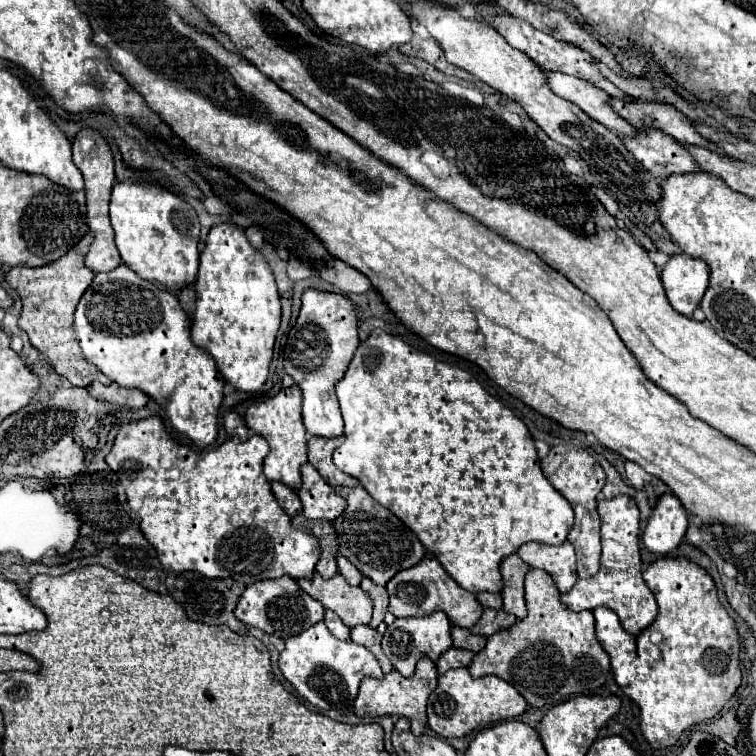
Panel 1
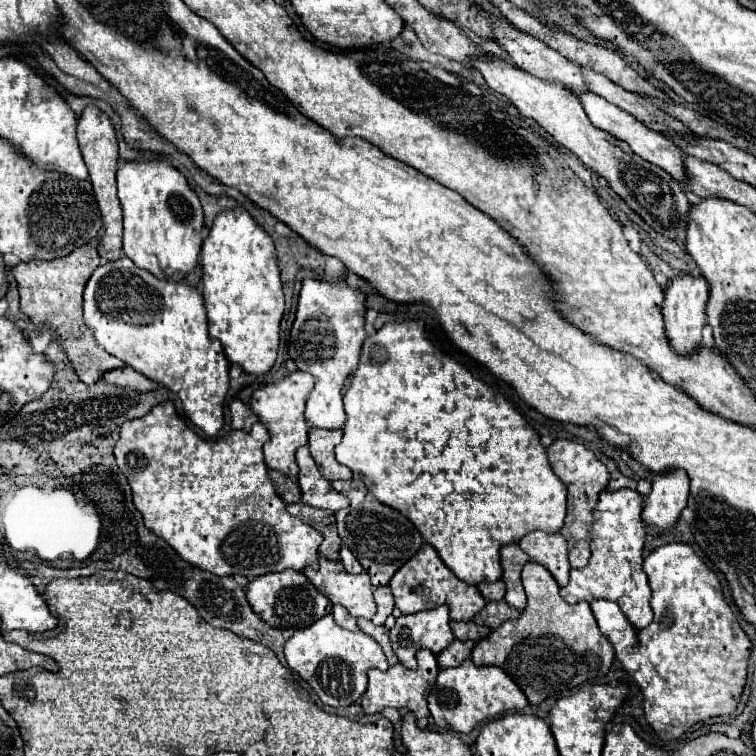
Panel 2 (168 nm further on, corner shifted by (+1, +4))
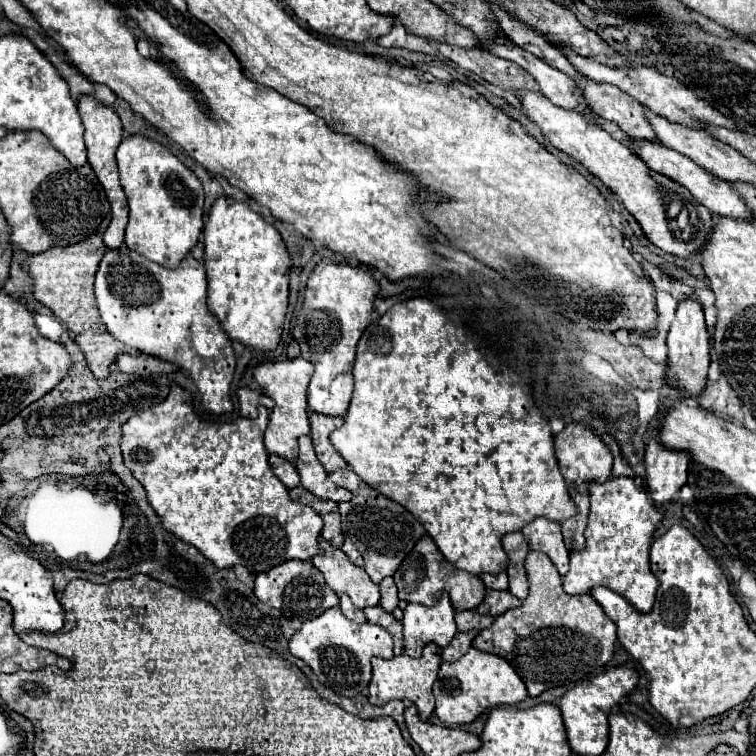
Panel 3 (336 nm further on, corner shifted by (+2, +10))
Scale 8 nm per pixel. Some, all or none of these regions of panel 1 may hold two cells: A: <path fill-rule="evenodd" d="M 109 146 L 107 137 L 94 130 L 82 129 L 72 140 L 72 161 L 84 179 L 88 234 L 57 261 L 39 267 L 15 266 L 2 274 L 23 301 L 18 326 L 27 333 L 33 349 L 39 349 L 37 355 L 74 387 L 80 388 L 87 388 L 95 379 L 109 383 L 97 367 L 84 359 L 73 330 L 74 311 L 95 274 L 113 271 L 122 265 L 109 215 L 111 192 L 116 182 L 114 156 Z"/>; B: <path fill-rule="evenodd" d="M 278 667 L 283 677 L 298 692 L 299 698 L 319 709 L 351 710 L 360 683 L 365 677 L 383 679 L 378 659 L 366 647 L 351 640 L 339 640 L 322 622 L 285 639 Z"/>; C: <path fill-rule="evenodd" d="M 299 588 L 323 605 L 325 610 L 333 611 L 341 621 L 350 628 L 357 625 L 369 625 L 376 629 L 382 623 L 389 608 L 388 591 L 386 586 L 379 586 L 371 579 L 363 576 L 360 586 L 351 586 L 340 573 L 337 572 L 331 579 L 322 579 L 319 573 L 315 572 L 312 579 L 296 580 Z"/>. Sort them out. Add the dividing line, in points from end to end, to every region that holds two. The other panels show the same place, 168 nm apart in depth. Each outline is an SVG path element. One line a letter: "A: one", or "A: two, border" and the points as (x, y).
A: two, border (89, 231), (93, 238), (88, 246), (83, 262), (95, 273)
B: one
C: two, border (360, 586), (372, 604), (371, 617), (368, 624)

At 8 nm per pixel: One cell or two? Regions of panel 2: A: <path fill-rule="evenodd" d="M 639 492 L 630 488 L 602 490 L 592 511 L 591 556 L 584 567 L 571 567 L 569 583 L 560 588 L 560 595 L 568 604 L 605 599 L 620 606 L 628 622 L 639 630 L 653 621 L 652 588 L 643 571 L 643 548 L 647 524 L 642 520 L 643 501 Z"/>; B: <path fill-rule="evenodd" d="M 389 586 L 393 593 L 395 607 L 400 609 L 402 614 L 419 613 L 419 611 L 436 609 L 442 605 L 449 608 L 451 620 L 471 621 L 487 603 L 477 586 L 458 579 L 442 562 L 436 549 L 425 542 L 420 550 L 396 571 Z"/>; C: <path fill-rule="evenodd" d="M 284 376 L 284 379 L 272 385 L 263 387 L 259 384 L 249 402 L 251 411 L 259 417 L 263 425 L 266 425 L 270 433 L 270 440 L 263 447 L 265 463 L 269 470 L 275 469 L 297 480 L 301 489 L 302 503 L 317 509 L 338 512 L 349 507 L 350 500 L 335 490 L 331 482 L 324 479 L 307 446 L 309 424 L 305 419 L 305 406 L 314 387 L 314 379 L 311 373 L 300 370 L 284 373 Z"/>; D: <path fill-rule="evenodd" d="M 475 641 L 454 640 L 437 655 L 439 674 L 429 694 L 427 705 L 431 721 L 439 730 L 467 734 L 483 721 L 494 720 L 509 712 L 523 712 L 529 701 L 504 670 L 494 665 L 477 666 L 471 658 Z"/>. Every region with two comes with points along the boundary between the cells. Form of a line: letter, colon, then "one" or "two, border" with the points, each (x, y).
A: one
B: one
C: two, border (306, 445), (303, 444), (294, 455), (298, 467), (296, 478)
D: two, border (470, 658), (466, 658), (456, 666), (440, 669)

